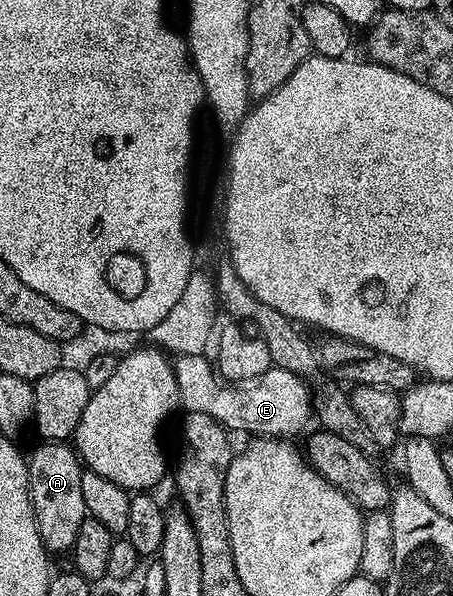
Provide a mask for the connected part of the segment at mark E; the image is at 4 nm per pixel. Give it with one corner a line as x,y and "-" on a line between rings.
205,354
201,355
179,355
173,360
174,376
178,386
178,398
181,406
187,412
208,413
216,421
220,421
227,432
247,431
250,437
294,437
297,431
306,427
306,422
312,419
312,391
306,388
307,380
288,369
272,365
263,375
257,379
247,382
245,385
235,385
224,381
218,374
215,364
210,363

